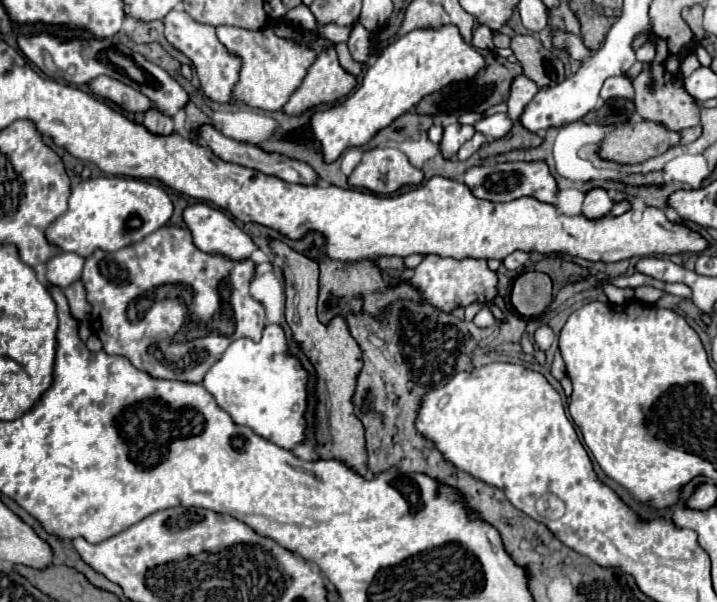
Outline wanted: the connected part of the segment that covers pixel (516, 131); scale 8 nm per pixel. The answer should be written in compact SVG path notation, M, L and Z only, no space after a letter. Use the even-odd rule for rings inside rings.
M520 121L514 123L514 127L510 129L510 133L498 141L490 141L486 145L480 147L478 155L484 159L484 157L492 157L492 155L498 155L498 153L506 153L506 151L512 151L512 149L528 149L528 147L538 147L542 143L540 135L528 131L526 127L522 127Z

